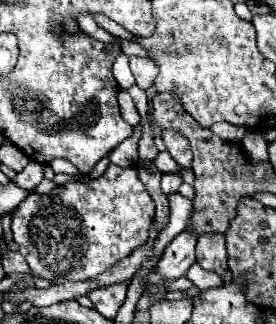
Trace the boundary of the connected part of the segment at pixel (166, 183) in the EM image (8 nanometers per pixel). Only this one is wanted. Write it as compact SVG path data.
M169 172L169 174L163 174L161 178L161 188L165 194L173 194L177 192L177 188L183 184L183 178L179 172Z

